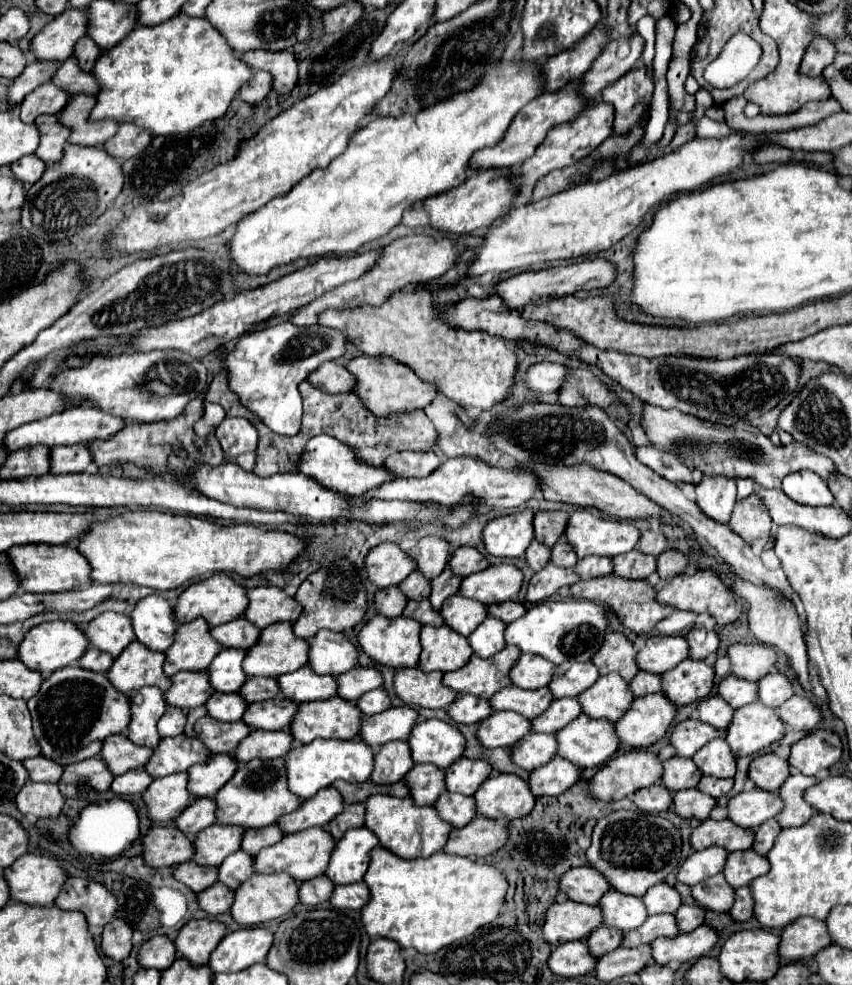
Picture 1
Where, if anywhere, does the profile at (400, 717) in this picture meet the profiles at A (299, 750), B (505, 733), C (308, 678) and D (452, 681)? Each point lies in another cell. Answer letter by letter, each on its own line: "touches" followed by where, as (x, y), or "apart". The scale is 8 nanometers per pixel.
A: touches (366, 743)
B: apart
C: apart
D: apart

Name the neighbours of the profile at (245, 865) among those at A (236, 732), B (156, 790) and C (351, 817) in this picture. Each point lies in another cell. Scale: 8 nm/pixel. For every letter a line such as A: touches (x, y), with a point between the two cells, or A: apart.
A: apart
B: apart
C: apart

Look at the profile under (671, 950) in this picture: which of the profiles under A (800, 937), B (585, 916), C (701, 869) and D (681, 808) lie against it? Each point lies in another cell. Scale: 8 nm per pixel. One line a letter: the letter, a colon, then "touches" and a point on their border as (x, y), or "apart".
A: apart
B: apart
C: apart
D: apart

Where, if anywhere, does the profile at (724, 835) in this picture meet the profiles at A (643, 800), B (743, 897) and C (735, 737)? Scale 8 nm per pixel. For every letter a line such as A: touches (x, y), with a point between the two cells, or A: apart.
A: apart
B: apart
C: apart

